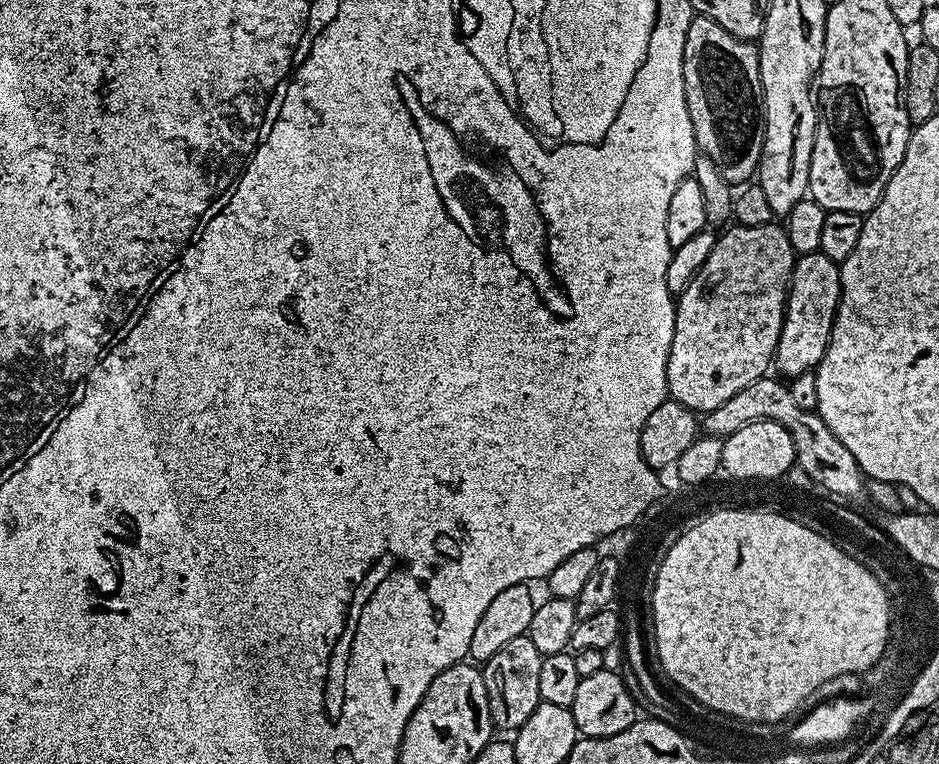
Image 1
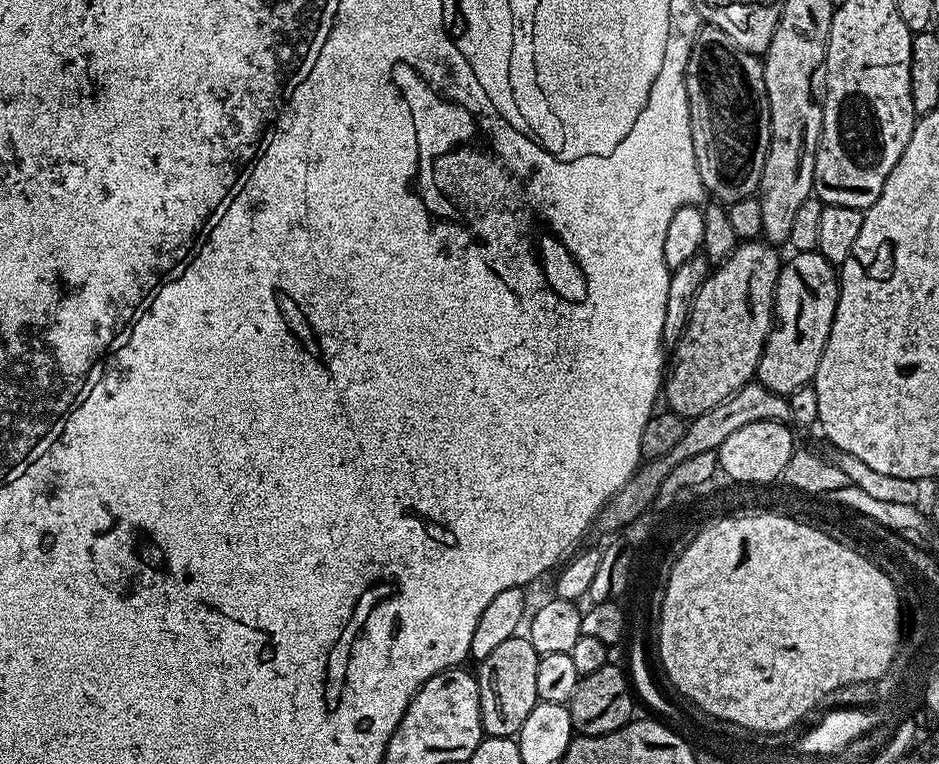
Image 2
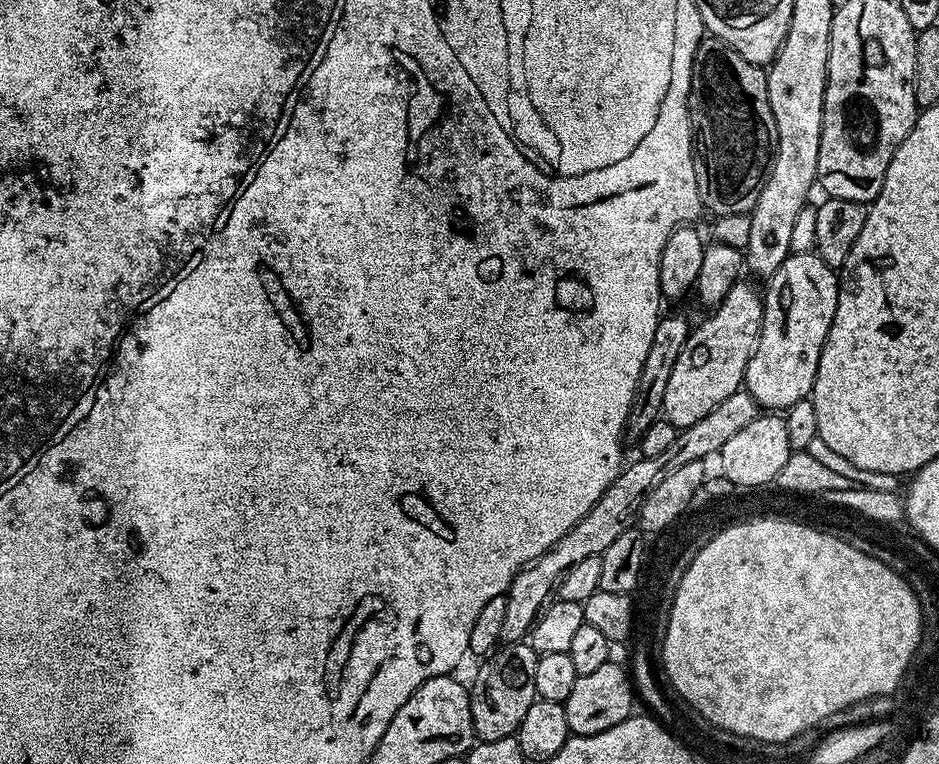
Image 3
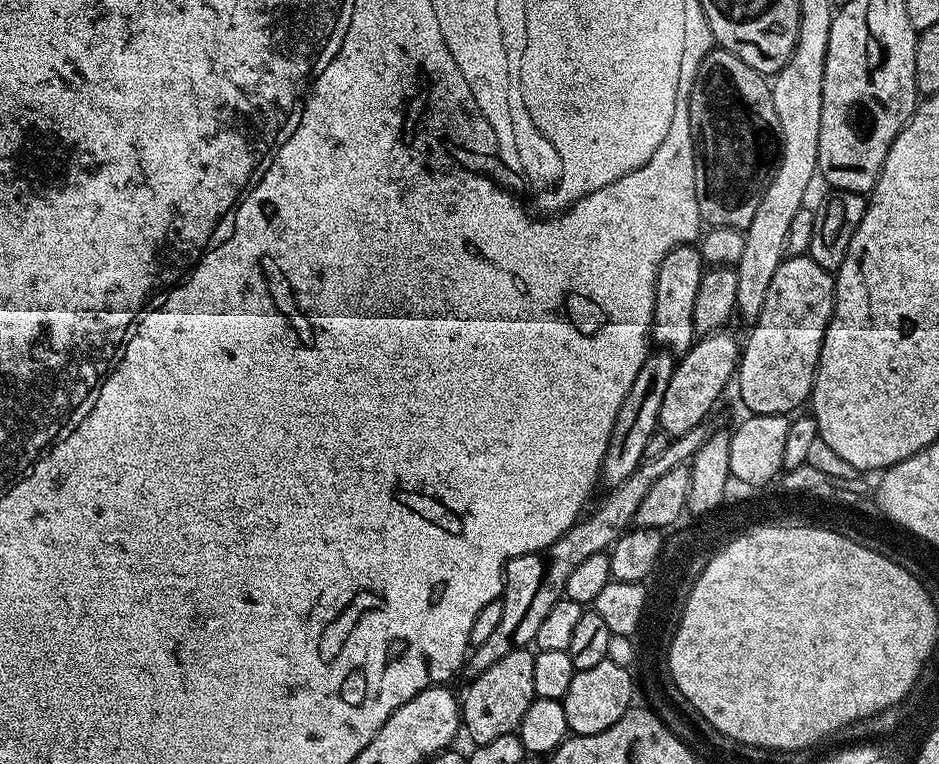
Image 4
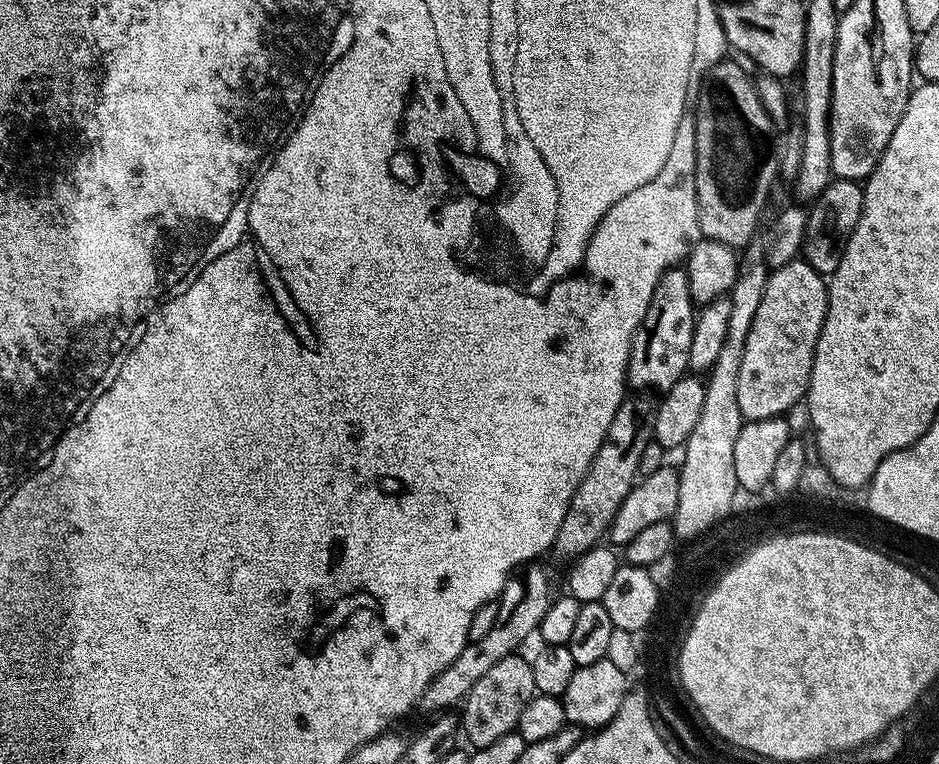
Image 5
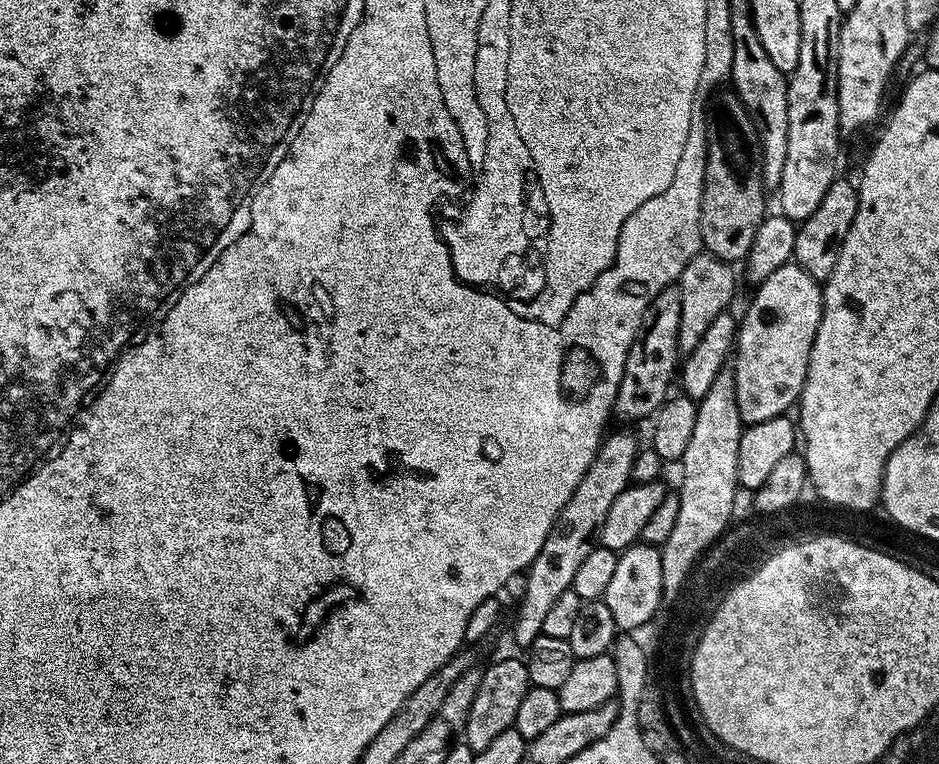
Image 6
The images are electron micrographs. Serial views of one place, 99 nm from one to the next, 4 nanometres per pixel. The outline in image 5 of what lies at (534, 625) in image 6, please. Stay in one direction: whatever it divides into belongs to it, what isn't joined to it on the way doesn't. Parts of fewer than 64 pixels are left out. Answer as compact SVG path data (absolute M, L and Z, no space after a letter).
M625 399L620 409L613 412L610 430L606 430L606 438L598 454L594 454L594 462L590 462L578 490L574 490L574 498L570 498L562 526L558 526L554 545L558 559L571 562L605 539L608 527L614 522L614 514L618 514L618 506L622 506L626 494L630 494L638 479L639 459L647 444L654 440L653 426L653 409L647 408L640 400Z

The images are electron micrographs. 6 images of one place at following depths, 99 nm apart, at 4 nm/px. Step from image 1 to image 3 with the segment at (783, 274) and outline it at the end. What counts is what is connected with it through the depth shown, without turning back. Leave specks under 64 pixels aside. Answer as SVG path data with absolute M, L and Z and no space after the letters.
M737 282L722 298L722 302L707 313L700 325L691 329L682 354L670 373L670 383L662 397L662 416L679 430L694 426L706 418L714 406L722 406L730 394L741 391L746 366L760 340L760 327L764 321L764 302L761 289L752 284Z

